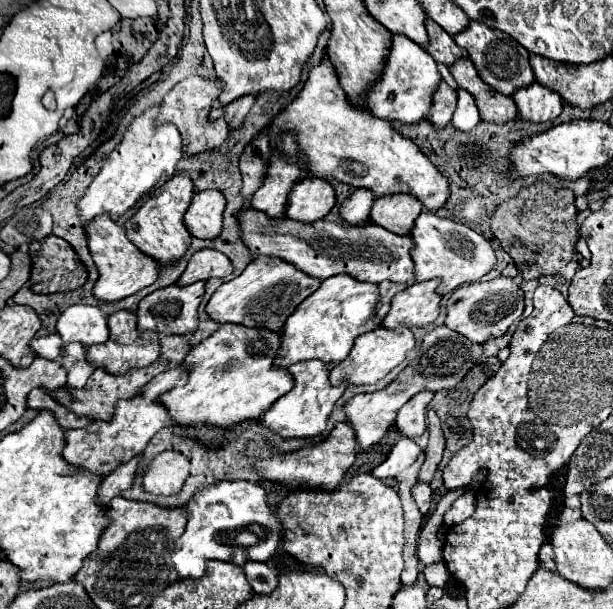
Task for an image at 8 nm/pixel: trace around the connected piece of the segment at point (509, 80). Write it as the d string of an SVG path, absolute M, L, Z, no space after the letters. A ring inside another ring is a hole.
M470 20L468 28L462 30L460 34L456 34L454 40L456 40L458 46L468 50L470 60L474 62L480 78L488 86L492 86L496 92L510 96L514 90L534 82L534 72L532 72L532 66L530 66L530 60L528 60L530 52L522 44L518 44L514 38L510 38L508 34L502 34L500 30L492 30L482 22Z

